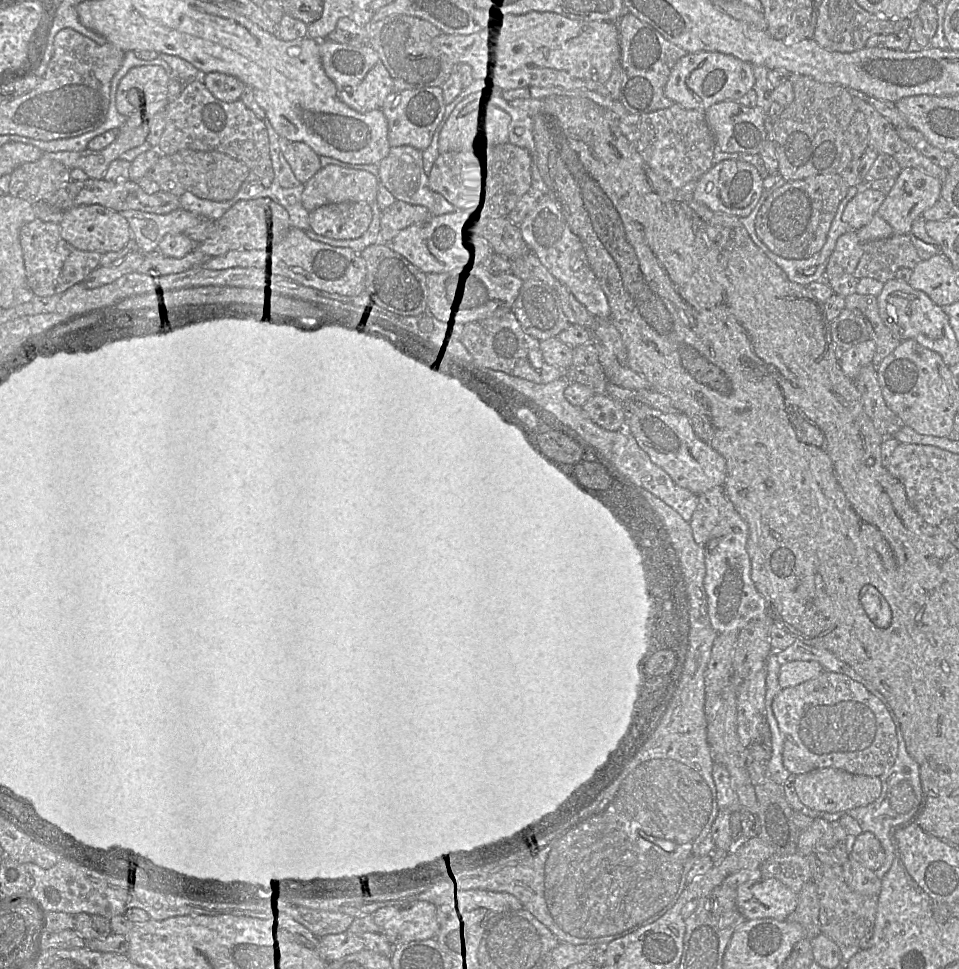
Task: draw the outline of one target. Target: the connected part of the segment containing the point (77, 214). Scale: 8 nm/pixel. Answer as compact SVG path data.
M99 204L72 207L63 212L59 223L61 237L72 246L83 251L105 254L124 248L132 239L128 220L118 212Z

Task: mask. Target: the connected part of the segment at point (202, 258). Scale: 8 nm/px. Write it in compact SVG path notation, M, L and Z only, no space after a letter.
M199 247L181 258L165 256L160 251L155 250L145 254L138 272L152 276L182 272L194 266L202 265L210 257L200 251Z

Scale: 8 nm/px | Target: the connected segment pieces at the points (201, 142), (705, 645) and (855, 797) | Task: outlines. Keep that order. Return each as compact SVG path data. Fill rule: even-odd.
M195 79L165 110L169 111L169 119L158 144L160 157L171 156L184 149L221 152L243 162L265 187L271 186L274 170L267 128L240 99L235 102L218 100L207 89L203 79Z
M641 489L641 492L663 519L679 556L690 595L689 650L676 693L662 722L621 776L592 805L570 822L573 829L561 839L553 841L550 846L535 850L536 854L532 859L524 859L517 865L507 865L490 876L482 877L470 873L439 880L445 886L447 898L458 892L478 890L513 895L522 903L523 908L547 926L561 943L608 944L639 930L637 924L640 922L664 909L671 909L687 886L690 869L701 858L700 843L711 835L713 822L719 812L713 780L715 762L707 741L708 722L705 714L705 671L718 635L708 615L704 587L705 550L695 541L690 522L650 491Z
M836 768L815 769L798 774L795 791L800 801L810 809L835 813L864 807L880 796L882 783L878 776L855 775Z

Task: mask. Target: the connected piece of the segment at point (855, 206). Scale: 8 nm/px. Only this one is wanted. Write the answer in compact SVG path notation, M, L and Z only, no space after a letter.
M863 186L846 205L842 214L843 222L853 230L867 225L878 212L885 198L883 192Z

